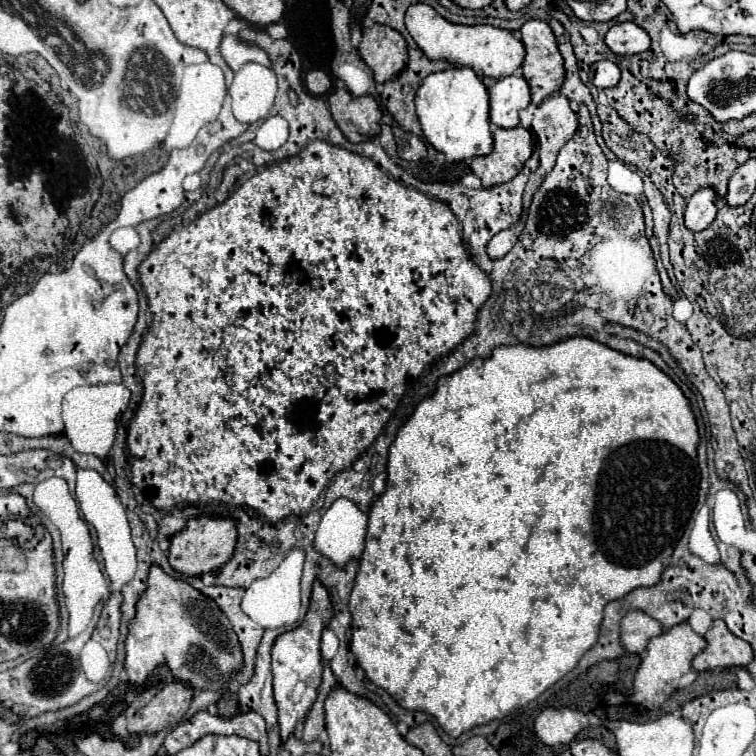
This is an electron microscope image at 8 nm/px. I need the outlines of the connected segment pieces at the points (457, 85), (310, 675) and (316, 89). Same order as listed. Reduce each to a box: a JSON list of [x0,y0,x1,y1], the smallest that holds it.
[[415,67,493,163],[273,581,333,741],[305,71,331,95]]

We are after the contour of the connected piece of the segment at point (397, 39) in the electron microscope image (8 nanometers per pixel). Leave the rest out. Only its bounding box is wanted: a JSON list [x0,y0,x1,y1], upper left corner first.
[359,25,407,83]

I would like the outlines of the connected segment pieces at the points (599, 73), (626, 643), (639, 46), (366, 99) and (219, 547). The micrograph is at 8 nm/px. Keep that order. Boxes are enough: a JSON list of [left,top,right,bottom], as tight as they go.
[[591,59,621,89],[621,611,663,655],[605,23,649,55],[327,87,381,143],[169,517,237,577]]

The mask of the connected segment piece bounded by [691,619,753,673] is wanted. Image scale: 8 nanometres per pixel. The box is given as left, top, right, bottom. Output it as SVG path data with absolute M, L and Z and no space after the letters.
M721 619L713 621L713 627L709 627L703 637L707 641L707 647L693 659L691 665L699 673L715 667L747 665L753 659L751 645L735 637Z

